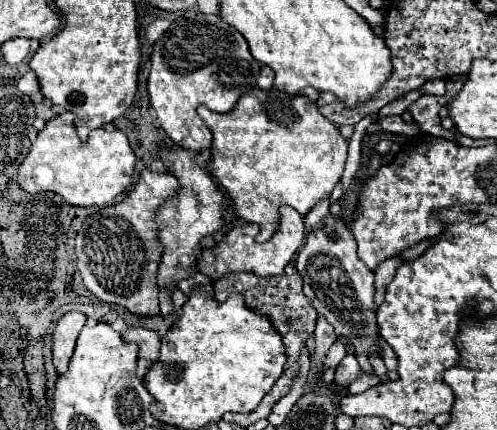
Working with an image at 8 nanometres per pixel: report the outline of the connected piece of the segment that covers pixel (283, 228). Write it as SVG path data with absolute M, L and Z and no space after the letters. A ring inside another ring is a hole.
M283 206L279 212L281 212L281 224L269 242L257 244L253 236L245 234L243 228L233 228L227 234L227 238L217 244L215 250L203 250L201 260L199 260L199 272L215 280L233 272L253 272L257 276L279 276L283 268L293 260L297 250L305 244L305 236L307 236L305 222L299 212L295 212L291 206Z

